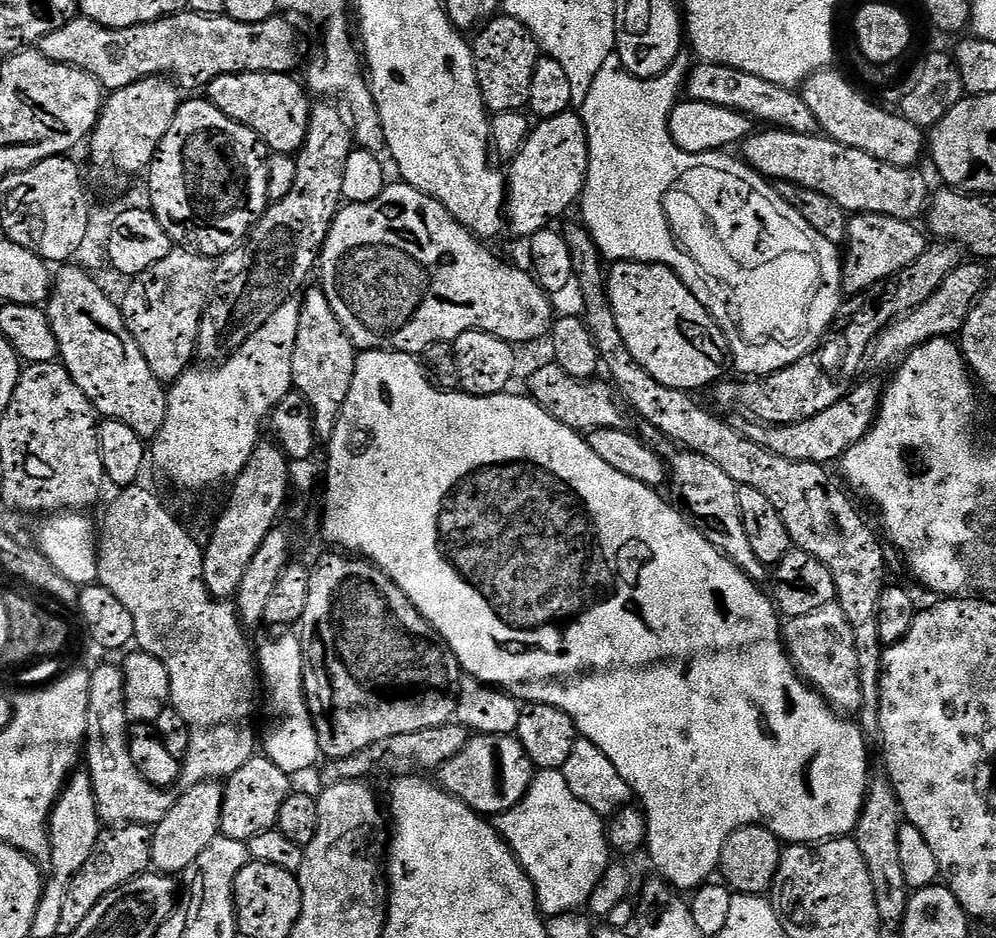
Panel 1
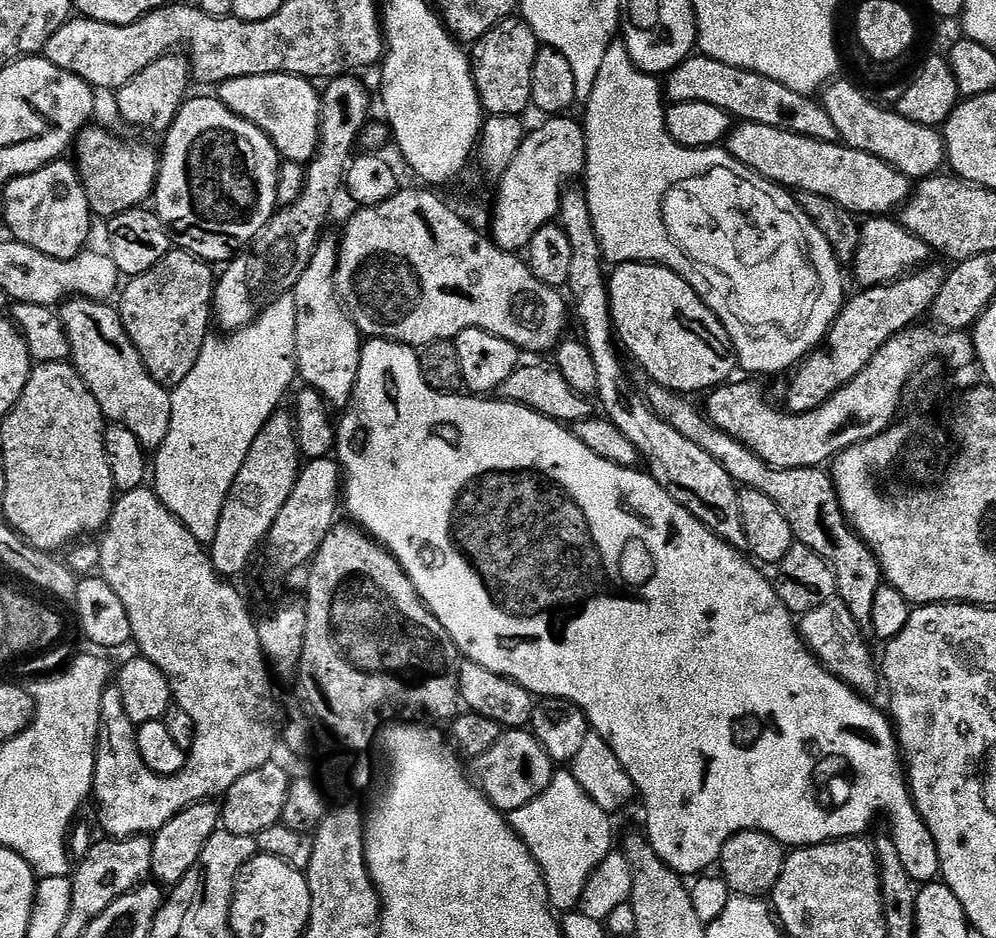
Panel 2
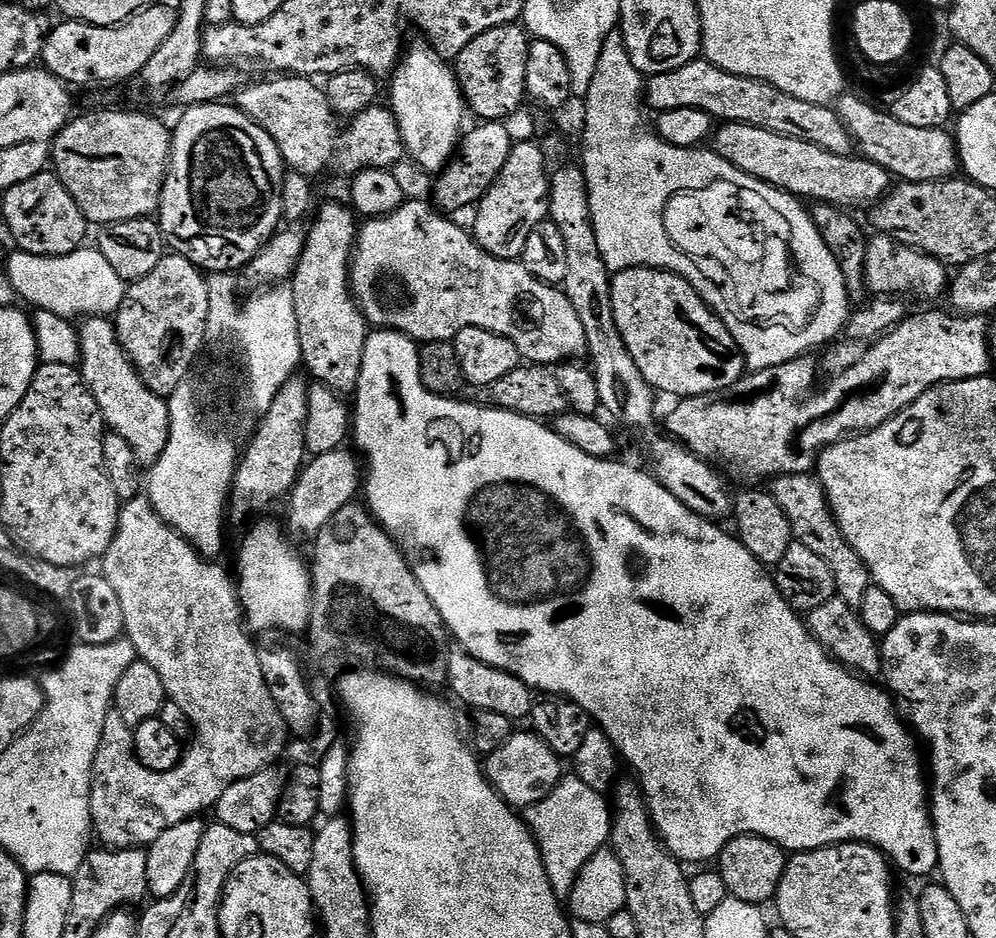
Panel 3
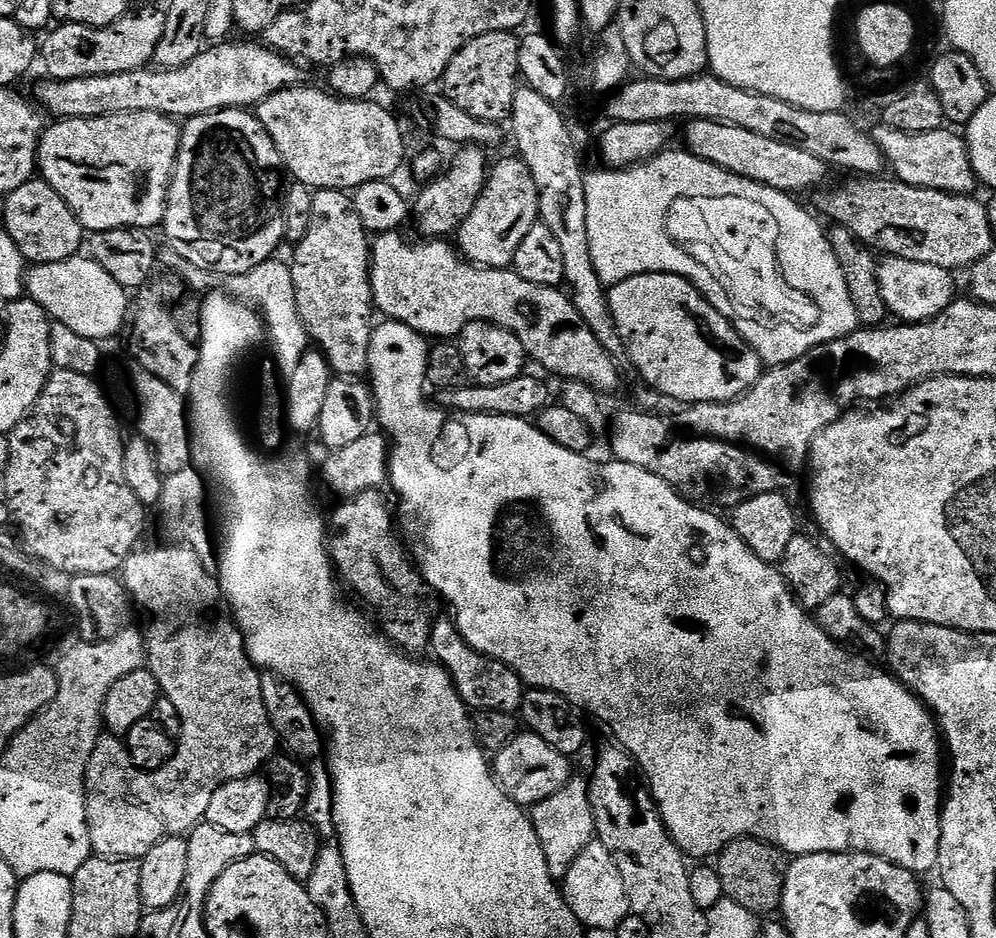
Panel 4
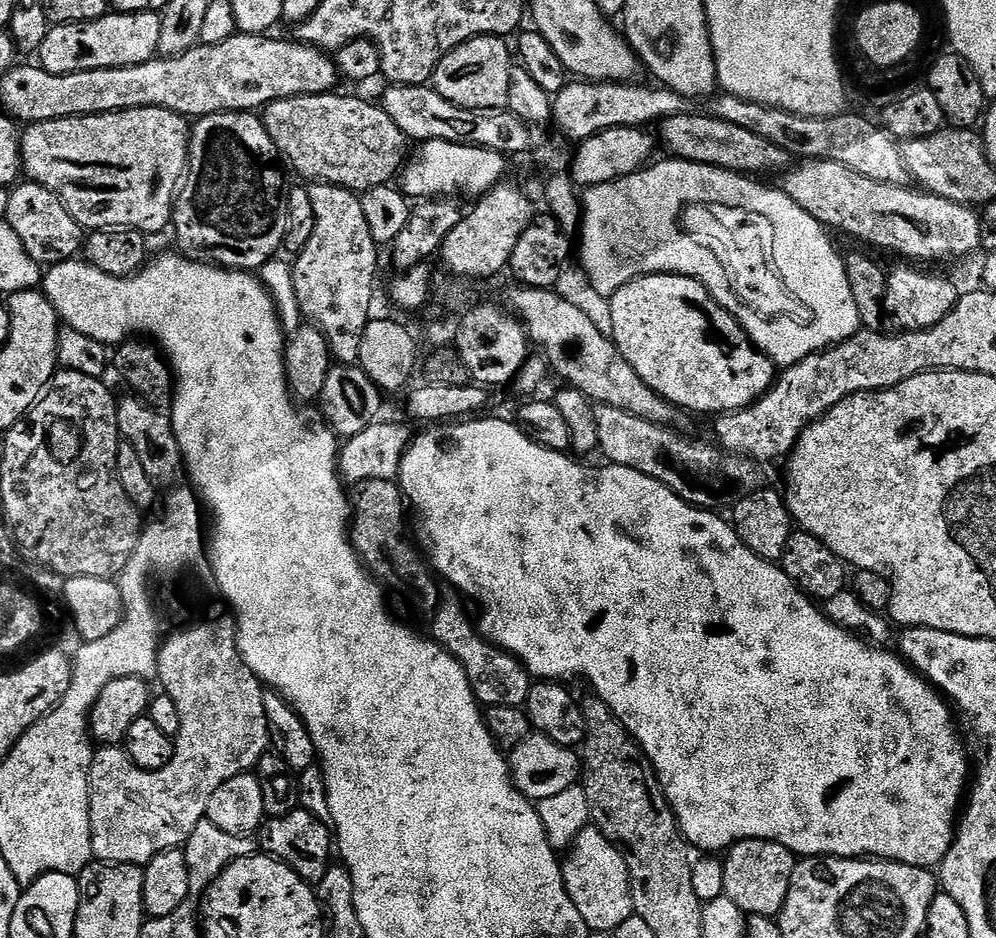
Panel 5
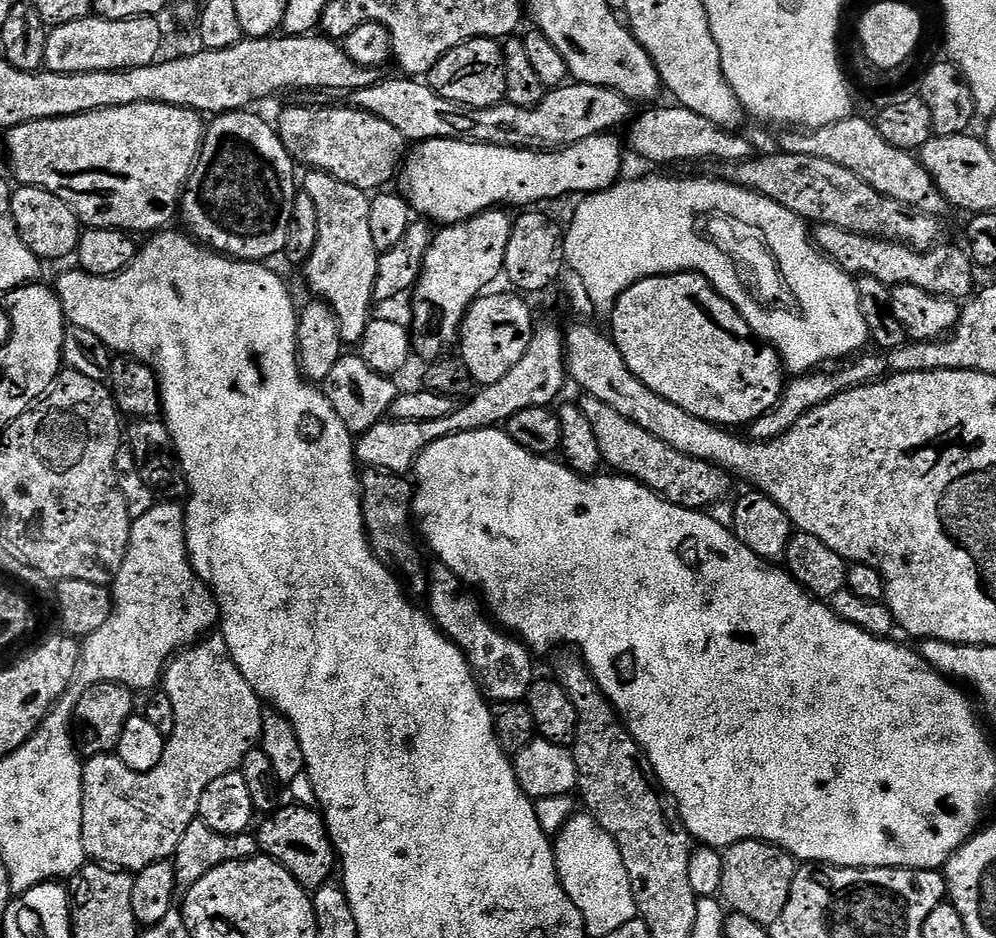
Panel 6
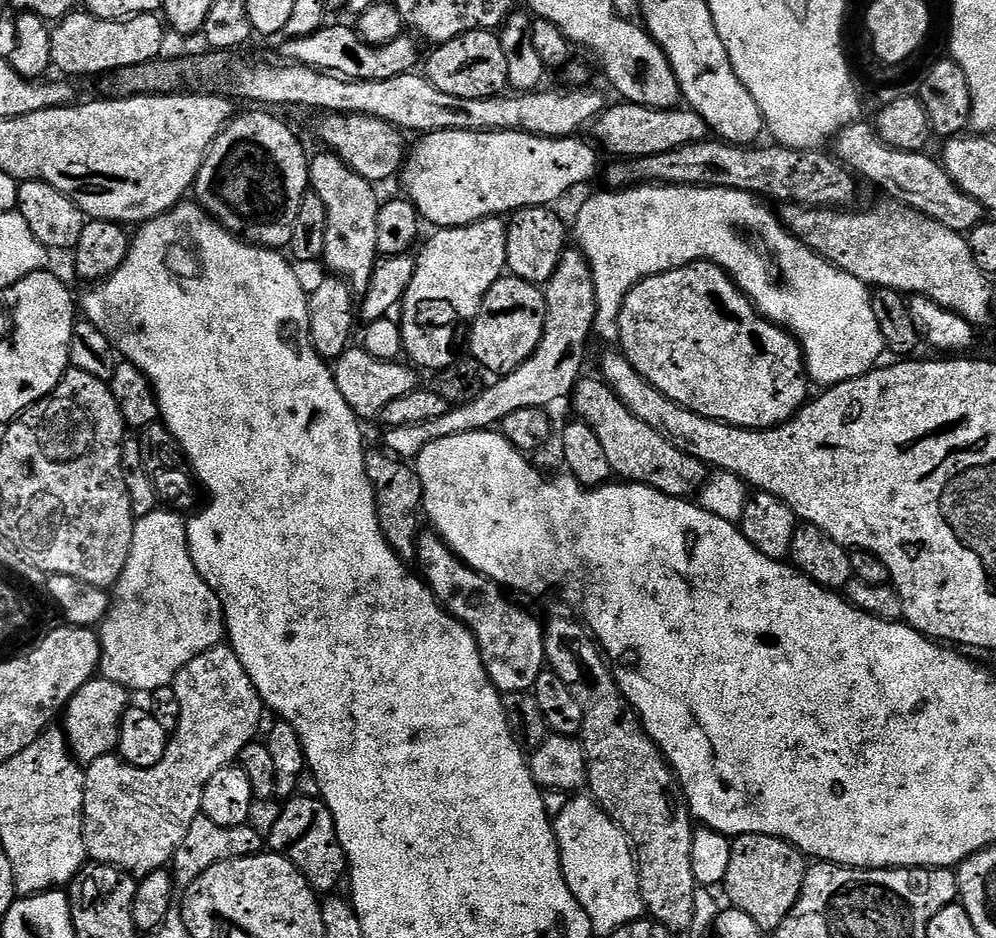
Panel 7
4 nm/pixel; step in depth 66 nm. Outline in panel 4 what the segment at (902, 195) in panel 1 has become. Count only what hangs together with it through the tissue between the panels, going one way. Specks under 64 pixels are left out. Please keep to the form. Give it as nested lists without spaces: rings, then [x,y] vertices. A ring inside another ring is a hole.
[[[690,120],[687,121],[685,128],[688,129],[685,132],[683,129],[682,140],[684,136],[685,142],[688,143],[685,144],[687,151],[697,156],[699,160],[705,160],[730,174],[765,184],[766,187],[779,192],[800,194],[796,192],[804,192],[807,188],[819,189],[825,183],[823,180],[827,178],[828,172],[830,173],[829,165],[814,158],[814,154],[806,154],[806,150],[798,150],[798,146],[790,146],[786,142],[774,142],[774,138],[762,138],[762,134],[753,134],[750,130],[742,130],[742,126],[730,126],[713,120]]]

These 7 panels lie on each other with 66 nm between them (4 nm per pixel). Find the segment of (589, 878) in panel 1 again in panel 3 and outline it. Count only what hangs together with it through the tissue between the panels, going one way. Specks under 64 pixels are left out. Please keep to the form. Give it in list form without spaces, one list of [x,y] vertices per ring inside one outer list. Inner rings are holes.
[[[568,774],[561,779],[558,786],[554,786],[554,790],[550,790],[550,794],[546,794],[546,798],[542,798],[542,802],[527,809],[526,823],[540,848],[548,881],[556,891],[556,895],[561,898],[571,896],[574,882],[578,882],[578,874],[582,874],[582,866],[586,866],[586,862],[590,862],[590,858],[594,858],[594,854],[598,854],[598,850],[609,843],[612,834],[613,809],[609,801],[607,804],[604,799],[601,793],[595,792],[575,774]]]

